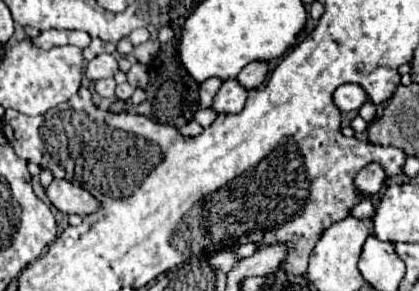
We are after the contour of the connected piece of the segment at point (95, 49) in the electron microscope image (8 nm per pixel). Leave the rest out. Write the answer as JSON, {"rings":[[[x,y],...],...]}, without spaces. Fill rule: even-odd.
{"rings":[[[94,38],[92,44],[84,50],[84,58],[86,58],[86,60],[92,60],[94,56],[98,56],[98,54],[102,54],[102,52],[114,52],[114,50],[116,50],[114,44],[104,42],[104,40],[100,40],[100,38]]]}

